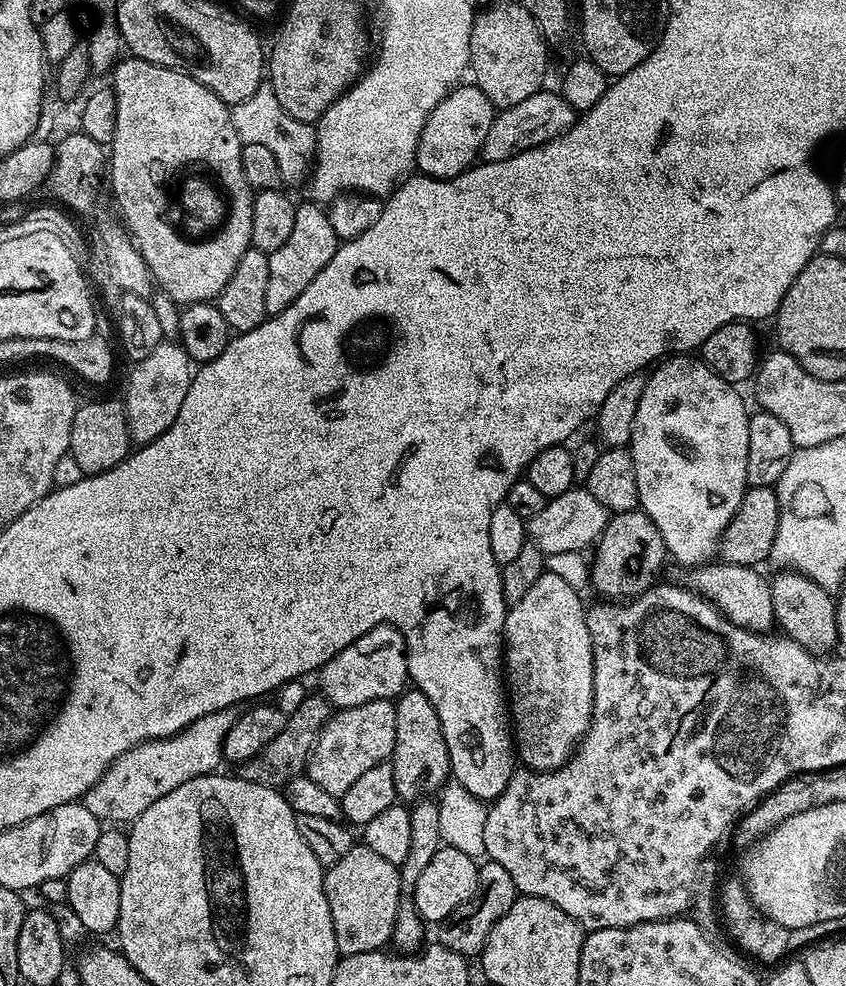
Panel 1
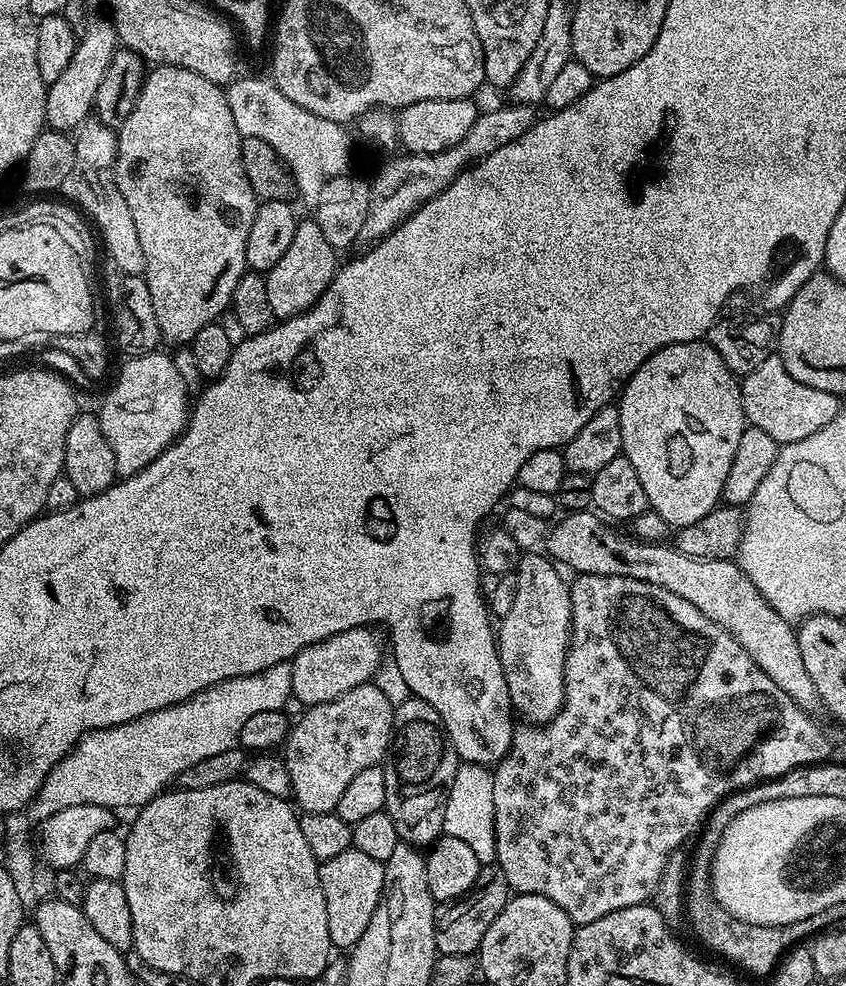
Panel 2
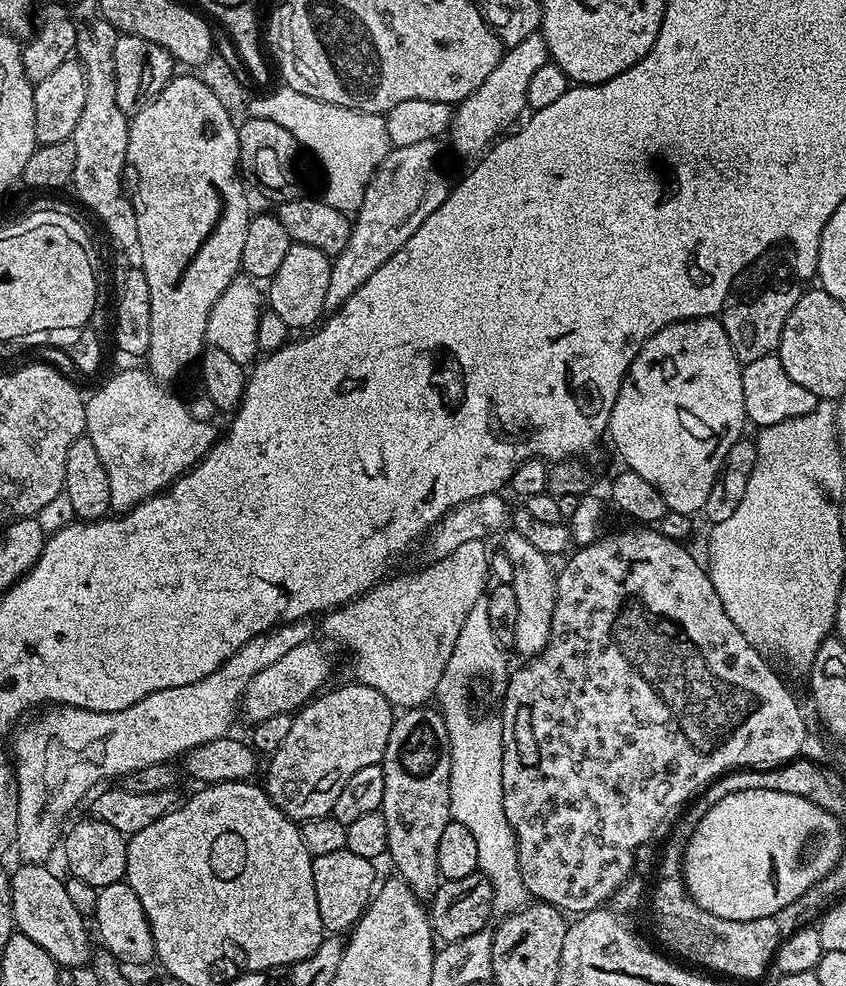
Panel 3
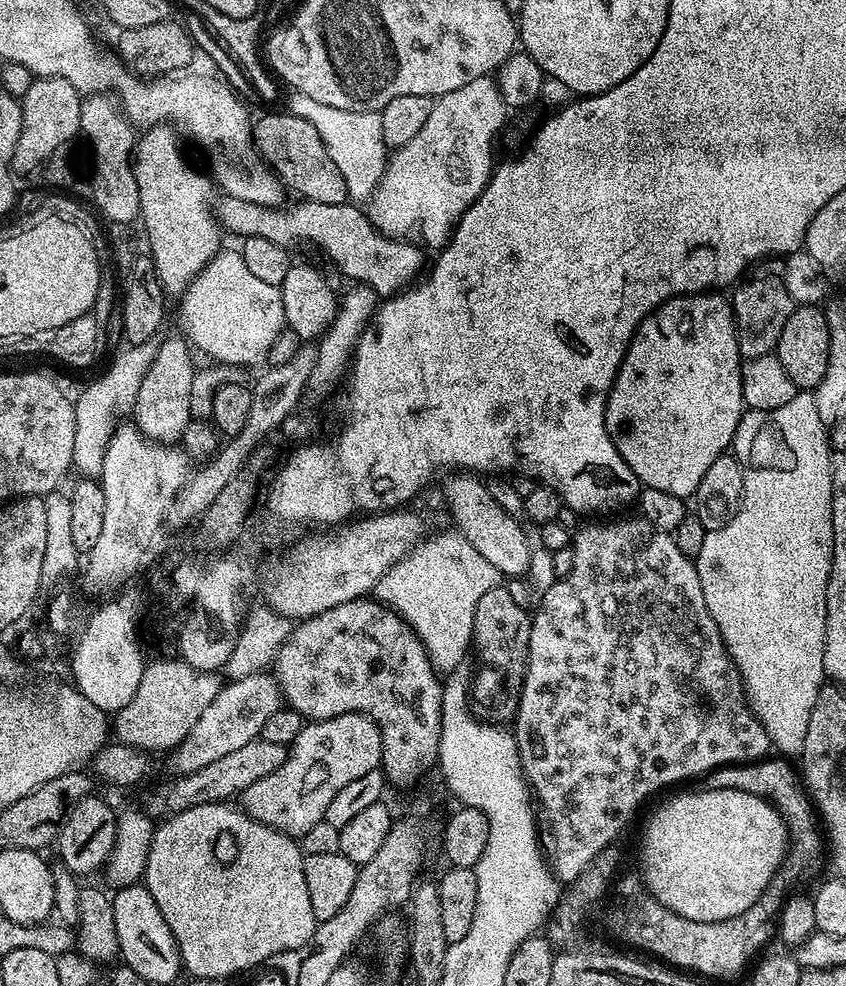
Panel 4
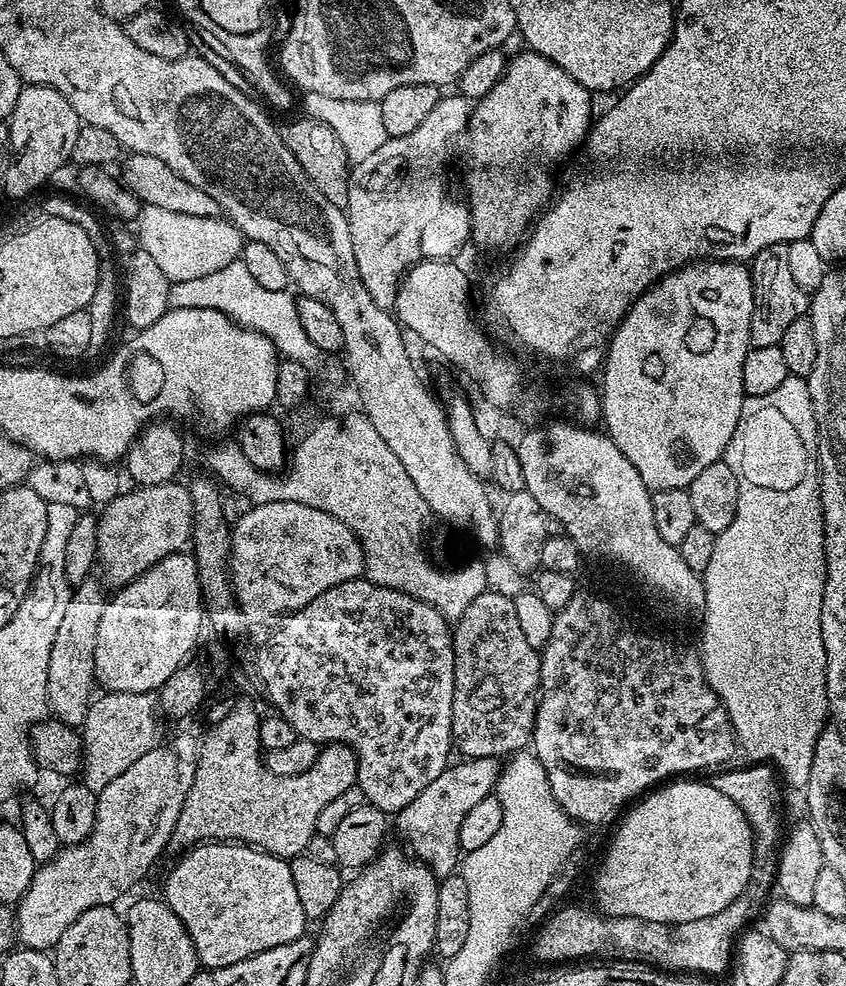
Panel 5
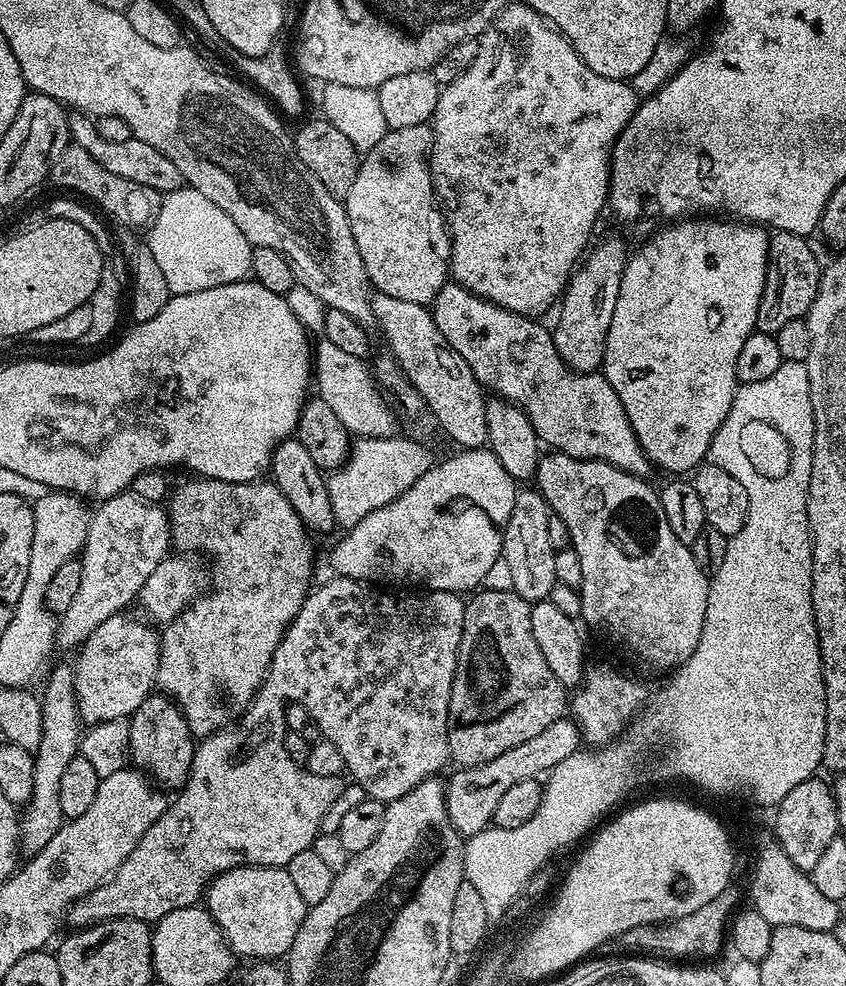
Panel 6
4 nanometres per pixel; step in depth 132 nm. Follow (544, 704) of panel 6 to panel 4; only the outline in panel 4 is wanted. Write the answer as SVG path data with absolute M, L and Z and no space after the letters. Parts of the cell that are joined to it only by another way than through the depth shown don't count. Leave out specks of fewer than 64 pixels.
M498 586L482 594L478 610L474 610L472 648L474 656L476 652L476 672L474 668L470 676L470 703L477 717L488 722L508 722L515 717L528 665L531 629L529 609L518 606L507 587Z

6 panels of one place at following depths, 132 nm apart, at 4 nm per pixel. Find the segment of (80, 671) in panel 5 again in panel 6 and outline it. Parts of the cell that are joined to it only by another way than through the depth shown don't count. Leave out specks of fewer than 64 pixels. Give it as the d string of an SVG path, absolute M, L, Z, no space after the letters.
M60 664L48 676L40 701L42 712L41 744L32 757L34 762L34 790L23 805L20 818L20 846L25 853L35 854L59 830L65 818L58 799L58 782L66 766L78 755L82 737L82 721L76 705L76 673L73 665Z

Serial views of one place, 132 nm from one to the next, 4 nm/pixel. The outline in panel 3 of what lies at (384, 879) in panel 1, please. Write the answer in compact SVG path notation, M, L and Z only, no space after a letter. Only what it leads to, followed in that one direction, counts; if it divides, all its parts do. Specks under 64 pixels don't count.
M348 848L334 850L334 854L313 856L314 894L318 898L318 915L322 917L325 933L344 934L355 928L377 887L376 867L373 861L354 854Z

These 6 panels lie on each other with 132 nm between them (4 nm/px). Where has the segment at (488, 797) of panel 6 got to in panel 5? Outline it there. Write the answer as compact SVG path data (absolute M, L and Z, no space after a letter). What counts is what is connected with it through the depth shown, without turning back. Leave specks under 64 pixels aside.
M495 756L477 760L464 758L459 762L461 764L453 763L442 774L438 774L438 778L434 778L434 782L430 782L430 786L426 786L426 790L422 790L422 794L418 794L418 798L414 798L414 802L407 804L394 820L395 827L397 824L401 834L408 839L407 847L414 853L415 859L425 861L437 878L451 876L457 871L462 860L460 850L462 818L466 818L466 814L470 814L470 810L474 806L478 806L478 802L482 802L482 798L493 795L496 782L500 779L502 771L501 761Z

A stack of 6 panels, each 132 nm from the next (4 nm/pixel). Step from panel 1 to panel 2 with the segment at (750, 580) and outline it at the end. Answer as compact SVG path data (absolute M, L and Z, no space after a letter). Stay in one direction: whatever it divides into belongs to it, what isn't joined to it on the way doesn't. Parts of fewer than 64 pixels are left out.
M592 510L561 515L548 529L547 555L552 560L563 562L565 566L571 566L581 576L586 574L629 576L630 578L638 578L639 581L662 586L664 590L678 594L678 598L686 598L686 602L690 602L690 606L702 610L702 614L706 614L706 618L710 618L710 622L722 626L722 630L726 630L726 634L730 634L730 638L734 638L734 642L738 642L738 646L742 646L742 650L746 650L746 654L750 654L750 658L754 658L754 662L760 667L762 674L766 674L766 678L770 678L770 682L774 682L774 686L778 686L778 690L790 694L790 698L794 698L798 707L809 714L821 711L822 705L818 689L814 687L810 673L802 662L802 650L798 650L796 628L786 618L782 618L782 614L778 614L778 610L774 610L774 606L770 606L770 602L766 602L766 598L762 598L762 594L758 594L758 586L754 586L754 582L750 582L750 578L746 578L746 574L740 569L739 563L735 559L690 558L690 554L682 554L671 543L647 544L644 540L629 538L627 535L625 535L626 537L619 536L614 529L607 528L607 526L612 527Z

